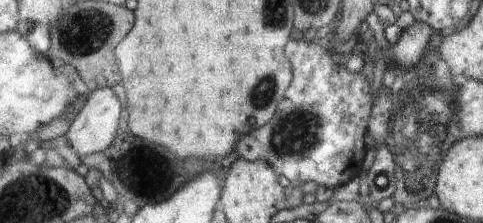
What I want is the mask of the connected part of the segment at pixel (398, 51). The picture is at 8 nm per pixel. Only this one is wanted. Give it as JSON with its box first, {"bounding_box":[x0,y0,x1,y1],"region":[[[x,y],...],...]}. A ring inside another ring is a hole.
{"bounding_box":[390,21,435,66],"region":[[[416,21],[408,31],[402,31],[400,39],[390,47],[393,61],[400,66],[416,65],[422,59],[433,33],[435,29],[430,25]]]}

